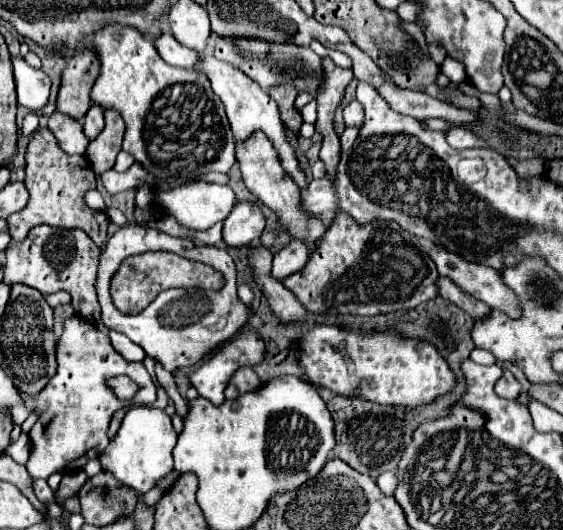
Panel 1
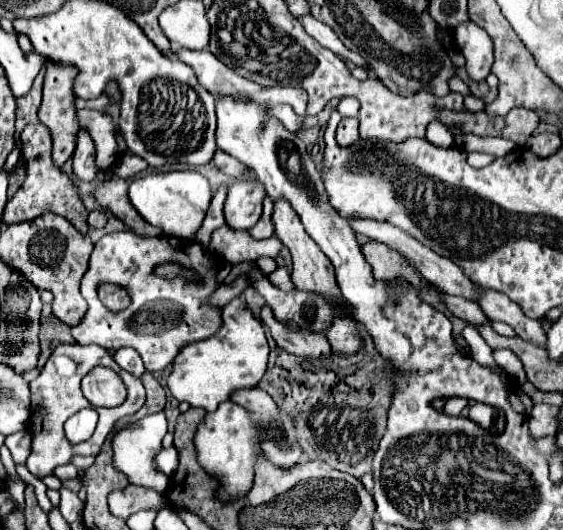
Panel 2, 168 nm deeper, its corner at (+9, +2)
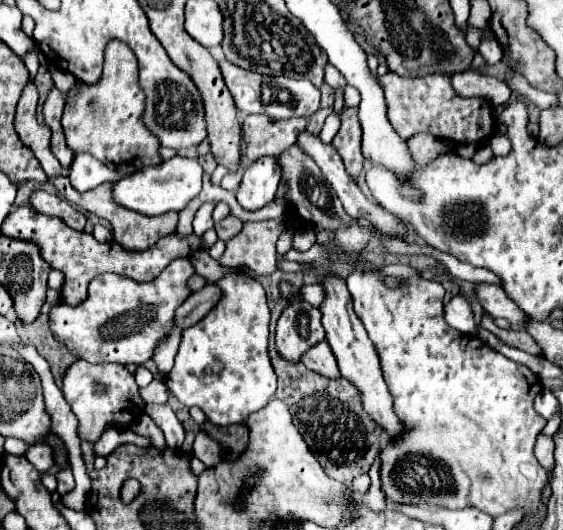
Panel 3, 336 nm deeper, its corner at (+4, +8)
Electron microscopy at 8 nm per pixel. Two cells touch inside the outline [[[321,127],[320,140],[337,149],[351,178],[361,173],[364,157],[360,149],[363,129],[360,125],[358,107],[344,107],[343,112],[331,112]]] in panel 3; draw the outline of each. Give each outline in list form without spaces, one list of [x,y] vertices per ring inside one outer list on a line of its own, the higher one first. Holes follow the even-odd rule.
[[[344,107],[341,112],[341,128],[333,138],[332,145],[337,149],[345,165],[346,172],[351,178],[361,173],[364,157],[360,149],[363,129],[360,125],[358,107]]]
[[[331,112],[327,118],[325,118],[325,122],[321,127],[322,130],[319,133],[320,140],[325,144],[331,144],[333,142],[333,138],[339,132],[339,128],[341,128],[341,114],[336,112]]]

